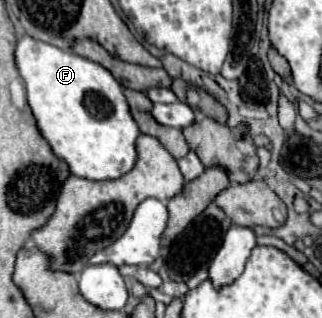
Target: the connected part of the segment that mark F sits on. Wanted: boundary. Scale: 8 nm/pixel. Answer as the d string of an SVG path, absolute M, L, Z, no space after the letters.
M22 36L16 44L16 66L26 82L28 104L42 136L46 136L54 154L68 162L74 176L116 180L134 168L140 128L130 114L120 82L110 70L30 36Z

